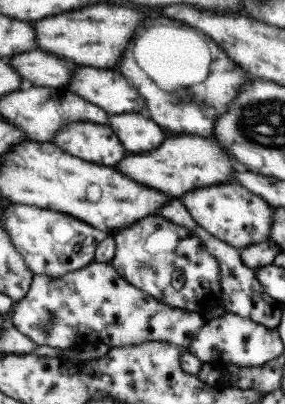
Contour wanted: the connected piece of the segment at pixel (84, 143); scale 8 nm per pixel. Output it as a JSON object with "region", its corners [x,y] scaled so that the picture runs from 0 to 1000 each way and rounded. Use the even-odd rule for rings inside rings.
{"region":[[[253,302],[189,332],[182,356],[281,396],[323,396],[365,411],[400,411],[435,391],[435,366],[400,327],[337,302]]]}

